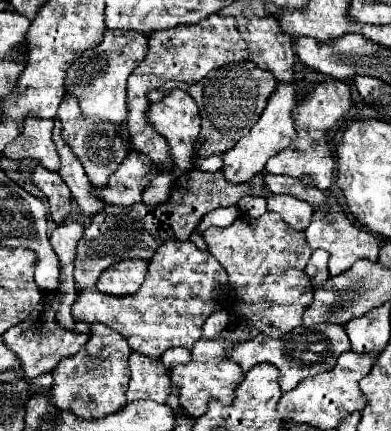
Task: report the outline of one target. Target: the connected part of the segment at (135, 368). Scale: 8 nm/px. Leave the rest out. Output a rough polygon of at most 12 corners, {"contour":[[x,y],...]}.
{"contour":[[131,353],[127,401],[165,403],[169,371],[159,359]]}

